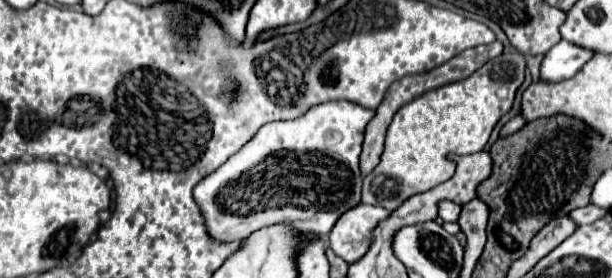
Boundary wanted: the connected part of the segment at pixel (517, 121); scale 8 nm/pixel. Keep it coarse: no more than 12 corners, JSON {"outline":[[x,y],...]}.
{"outline":[[523,115],[513,117],[501,129],[501,137],[517,133],[527,121]]}

